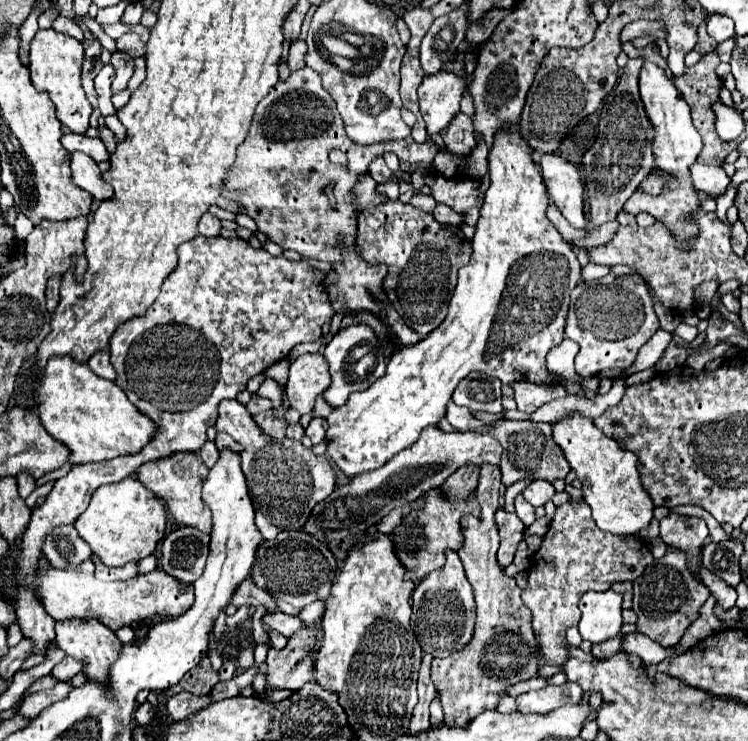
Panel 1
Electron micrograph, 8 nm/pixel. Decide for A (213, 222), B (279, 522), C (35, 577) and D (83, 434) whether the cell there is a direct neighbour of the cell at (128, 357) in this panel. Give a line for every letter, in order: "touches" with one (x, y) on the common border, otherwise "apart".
A: touches (208, 236)
B: touches (217, 408)
C: touches (28, 572)
D: touches (122, 454)

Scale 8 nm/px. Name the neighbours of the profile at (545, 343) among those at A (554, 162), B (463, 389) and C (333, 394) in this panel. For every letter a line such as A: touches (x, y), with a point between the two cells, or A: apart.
A: touches (543, 182)
B: touches (472, 372)
C: touches (365, 389)

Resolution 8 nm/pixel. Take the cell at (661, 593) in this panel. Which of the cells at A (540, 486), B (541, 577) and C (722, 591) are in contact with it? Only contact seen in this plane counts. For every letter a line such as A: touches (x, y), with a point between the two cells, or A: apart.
A: apart
B: touches (644, 570)
C: touches (706, 586)

